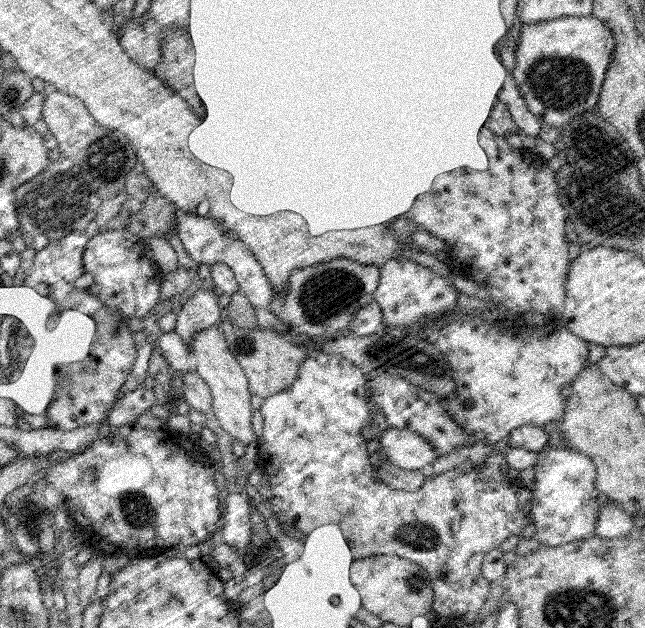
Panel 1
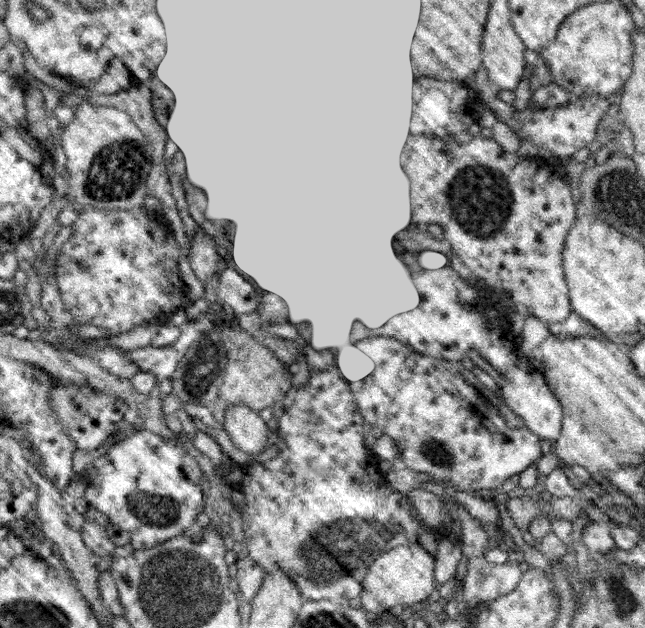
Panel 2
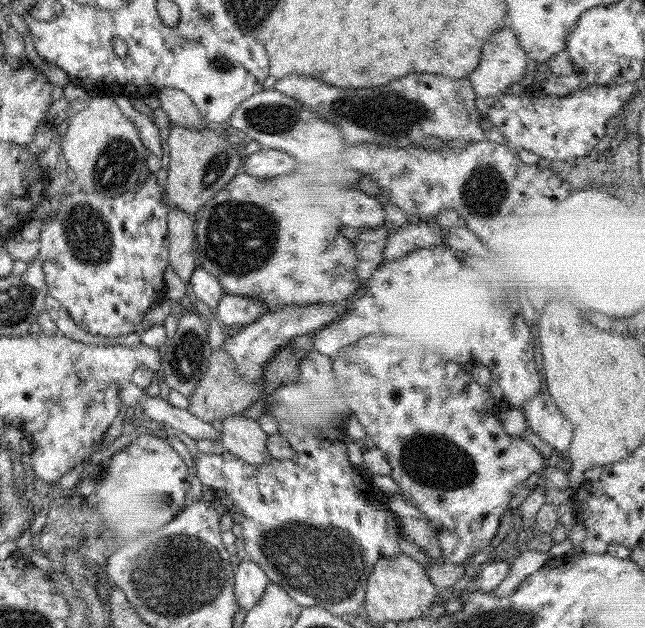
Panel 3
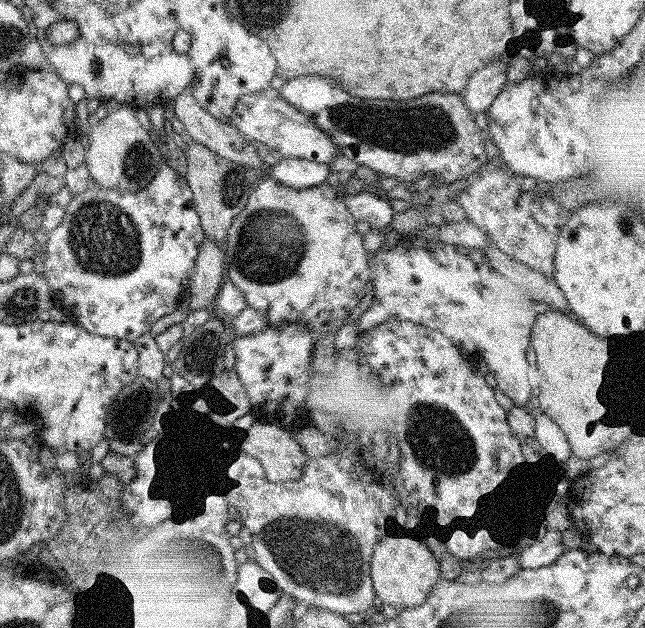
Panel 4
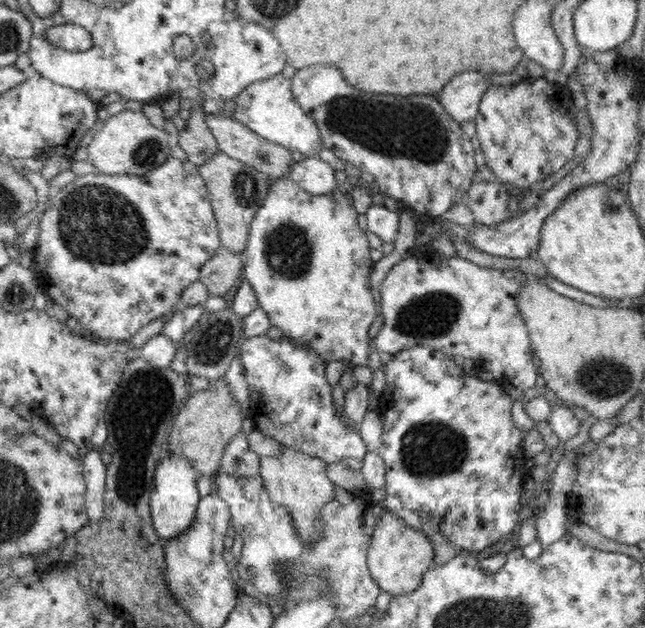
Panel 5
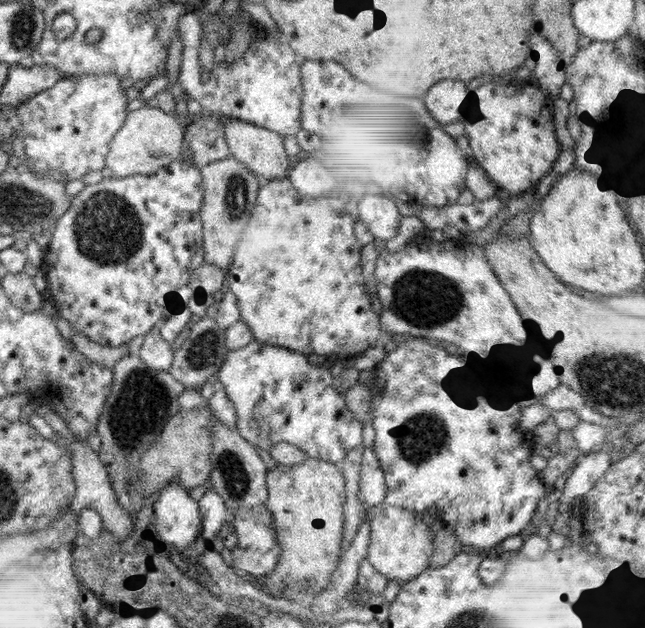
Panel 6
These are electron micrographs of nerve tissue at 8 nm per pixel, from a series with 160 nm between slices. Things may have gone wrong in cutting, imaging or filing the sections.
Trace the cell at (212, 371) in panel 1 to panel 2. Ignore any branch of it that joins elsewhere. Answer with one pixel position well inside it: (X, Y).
(248, 431)

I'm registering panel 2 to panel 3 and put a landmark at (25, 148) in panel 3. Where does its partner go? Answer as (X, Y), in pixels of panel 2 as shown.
(29, 154)

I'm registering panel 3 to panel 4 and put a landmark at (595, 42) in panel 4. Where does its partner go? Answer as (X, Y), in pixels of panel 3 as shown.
(606, 63)

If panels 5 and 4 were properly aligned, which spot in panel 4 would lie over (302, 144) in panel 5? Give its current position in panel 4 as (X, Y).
(294, 146)

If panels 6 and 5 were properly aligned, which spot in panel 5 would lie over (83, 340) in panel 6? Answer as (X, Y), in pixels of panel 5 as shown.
(84, 337)

